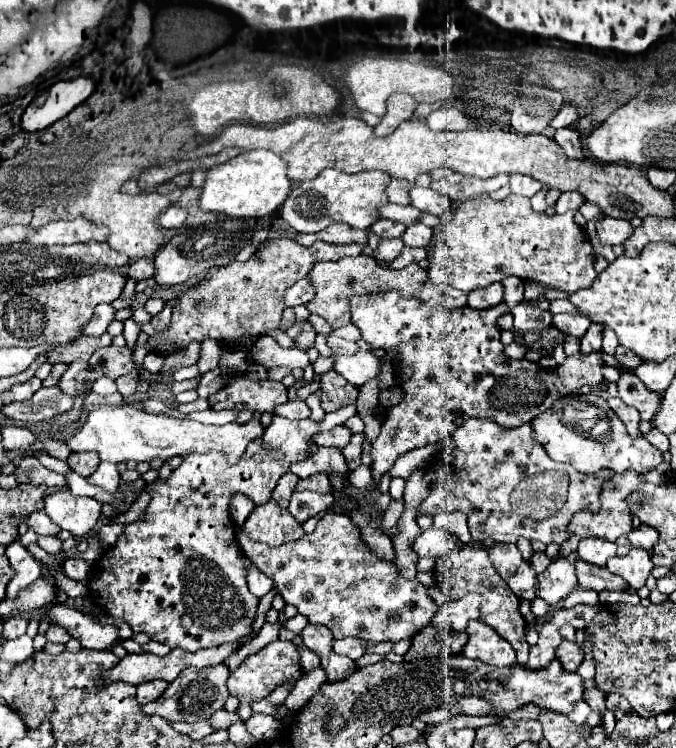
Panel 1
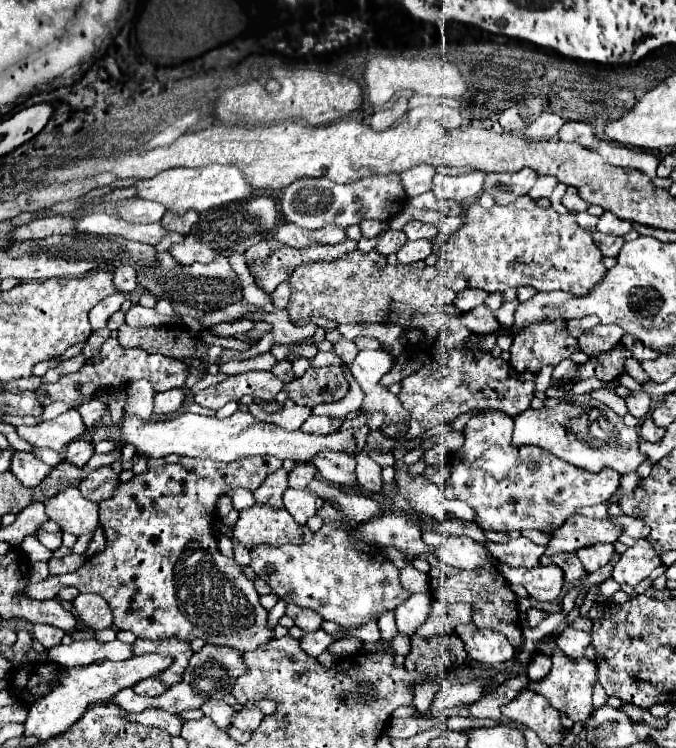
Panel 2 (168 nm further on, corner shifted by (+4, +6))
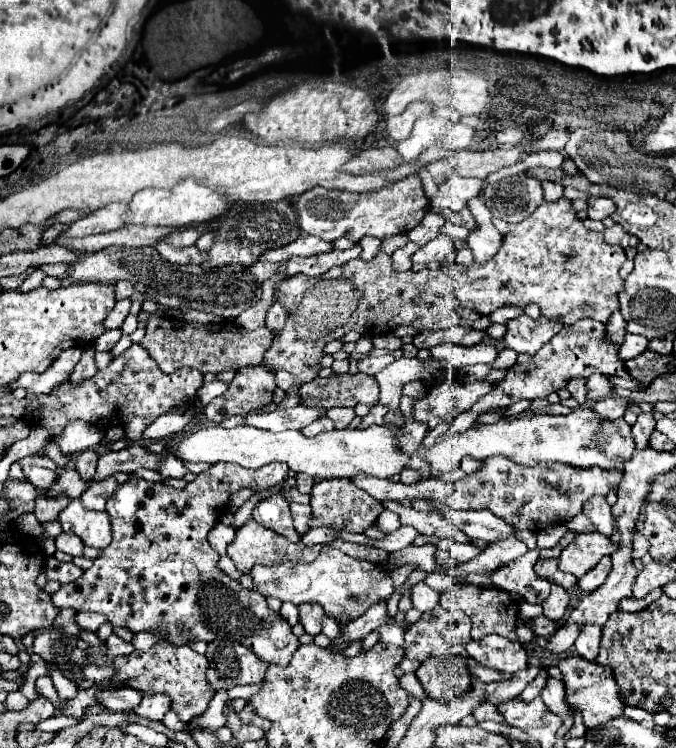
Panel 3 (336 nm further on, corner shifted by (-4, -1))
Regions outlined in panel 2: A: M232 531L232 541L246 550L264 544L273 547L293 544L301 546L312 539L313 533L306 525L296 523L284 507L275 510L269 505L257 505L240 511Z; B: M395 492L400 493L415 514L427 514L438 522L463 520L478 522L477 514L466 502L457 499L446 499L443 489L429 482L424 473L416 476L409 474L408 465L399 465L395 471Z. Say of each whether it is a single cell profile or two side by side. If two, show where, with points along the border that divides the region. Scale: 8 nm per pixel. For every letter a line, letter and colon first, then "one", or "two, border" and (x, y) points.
A: one
B: one

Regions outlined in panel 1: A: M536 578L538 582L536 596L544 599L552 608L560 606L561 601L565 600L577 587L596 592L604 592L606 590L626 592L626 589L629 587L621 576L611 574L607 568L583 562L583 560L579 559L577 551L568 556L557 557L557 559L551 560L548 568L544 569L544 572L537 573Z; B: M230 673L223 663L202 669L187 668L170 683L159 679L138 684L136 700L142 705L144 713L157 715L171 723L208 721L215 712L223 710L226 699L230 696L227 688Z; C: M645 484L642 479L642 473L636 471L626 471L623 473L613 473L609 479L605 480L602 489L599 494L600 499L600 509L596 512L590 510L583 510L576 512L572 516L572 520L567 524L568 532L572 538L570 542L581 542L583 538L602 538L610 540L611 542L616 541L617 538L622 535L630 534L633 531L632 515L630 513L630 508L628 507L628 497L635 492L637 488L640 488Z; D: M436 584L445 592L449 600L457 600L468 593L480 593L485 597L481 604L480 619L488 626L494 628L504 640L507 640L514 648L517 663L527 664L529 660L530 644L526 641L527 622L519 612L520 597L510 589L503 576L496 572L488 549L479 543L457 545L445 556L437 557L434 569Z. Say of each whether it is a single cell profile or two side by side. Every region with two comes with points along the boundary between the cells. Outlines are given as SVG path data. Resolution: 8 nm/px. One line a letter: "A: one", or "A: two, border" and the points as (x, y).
A: two, border (579, 560), (574, 564), (577, 584), (579, 586)
B: two, border (169, 683), (158, 698), (142, 706)
C: one
D: one

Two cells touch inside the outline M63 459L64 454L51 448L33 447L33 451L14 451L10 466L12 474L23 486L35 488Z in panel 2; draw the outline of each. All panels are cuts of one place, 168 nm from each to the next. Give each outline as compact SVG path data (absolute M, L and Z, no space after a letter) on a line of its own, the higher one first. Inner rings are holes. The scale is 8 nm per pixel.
M33 447L33 453L38 460L53 467L58 466L64 459L64 454L57 453L54 450L51 450L51 448Z
M14 451L10 466L12 474L27 488L38 486L53 469L53 466L38 460L33 451Z

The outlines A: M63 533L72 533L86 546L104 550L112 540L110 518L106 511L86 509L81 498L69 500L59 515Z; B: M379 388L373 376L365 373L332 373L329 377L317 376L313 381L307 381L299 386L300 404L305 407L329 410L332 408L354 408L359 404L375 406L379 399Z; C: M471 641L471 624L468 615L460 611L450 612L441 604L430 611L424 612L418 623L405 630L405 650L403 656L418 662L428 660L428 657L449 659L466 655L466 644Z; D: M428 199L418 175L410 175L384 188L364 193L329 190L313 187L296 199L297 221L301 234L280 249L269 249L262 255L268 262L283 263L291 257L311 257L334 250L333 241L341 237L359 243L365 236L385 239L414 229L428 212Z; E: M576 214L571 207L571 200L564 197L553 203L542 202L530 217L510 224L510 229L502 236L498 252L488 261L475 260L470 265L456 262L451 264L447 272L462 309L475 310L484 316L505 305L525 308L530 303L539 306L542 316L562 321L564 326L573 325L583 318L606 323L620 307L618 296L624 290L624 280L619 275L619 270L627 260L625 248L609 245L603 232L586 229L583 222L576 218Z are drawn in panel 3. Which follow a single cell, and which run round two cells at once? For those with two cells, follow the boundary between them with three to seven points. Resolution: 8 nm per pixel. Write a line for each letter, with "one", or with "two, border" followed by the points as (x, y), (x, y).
A: one
B: one
C: one
D: two, border (301, 232), (313, 234), (331, 242)
E: one

